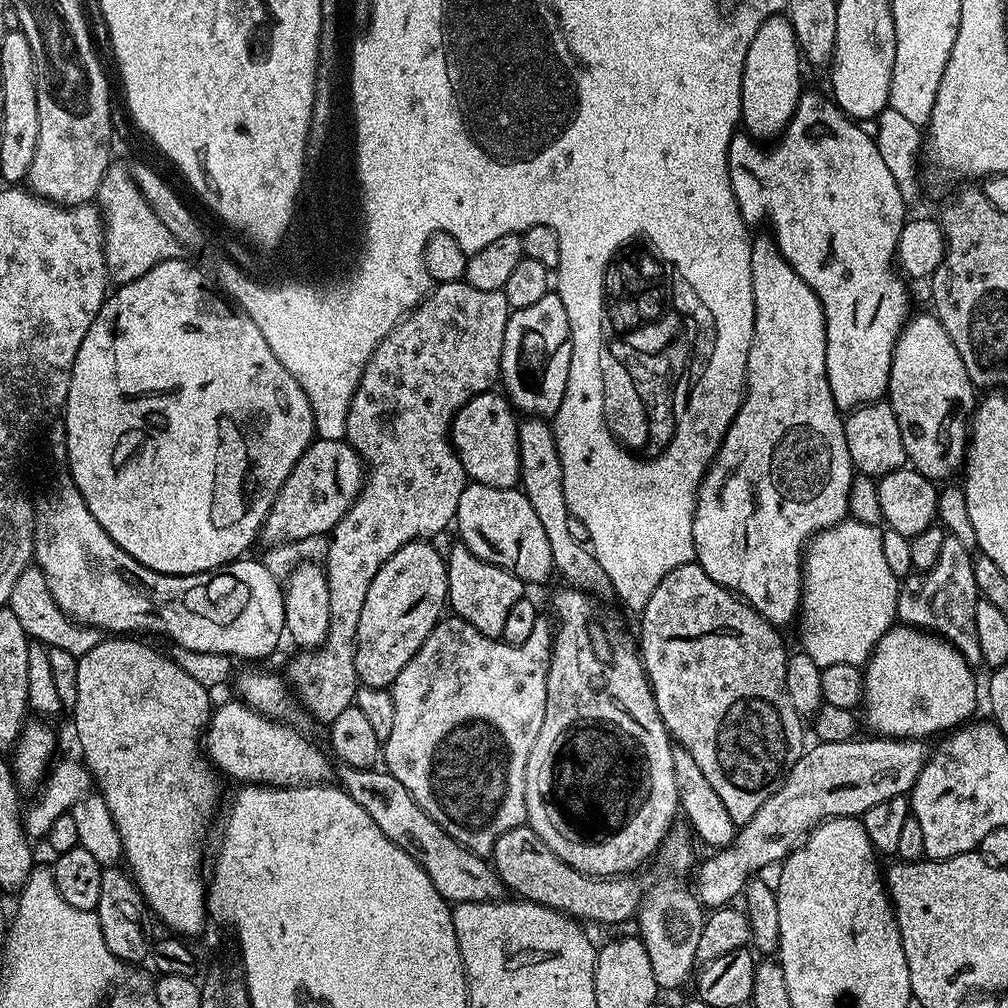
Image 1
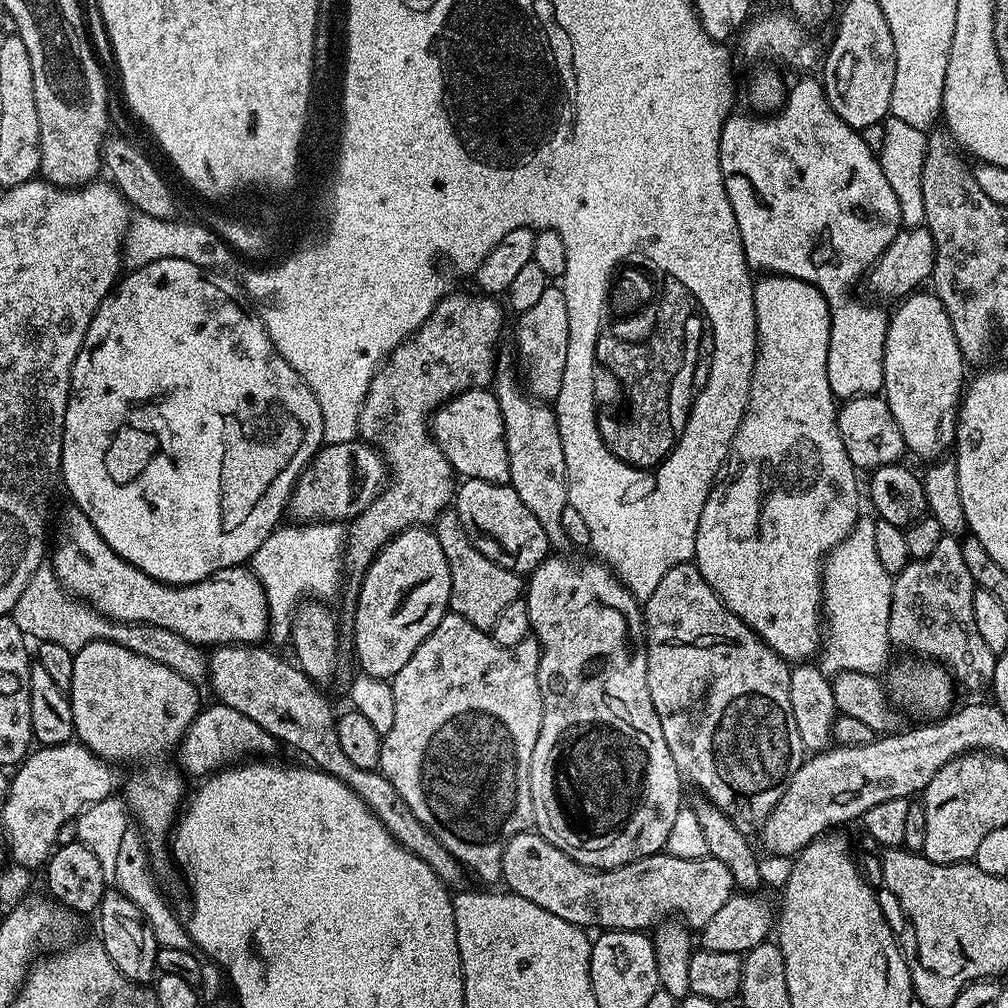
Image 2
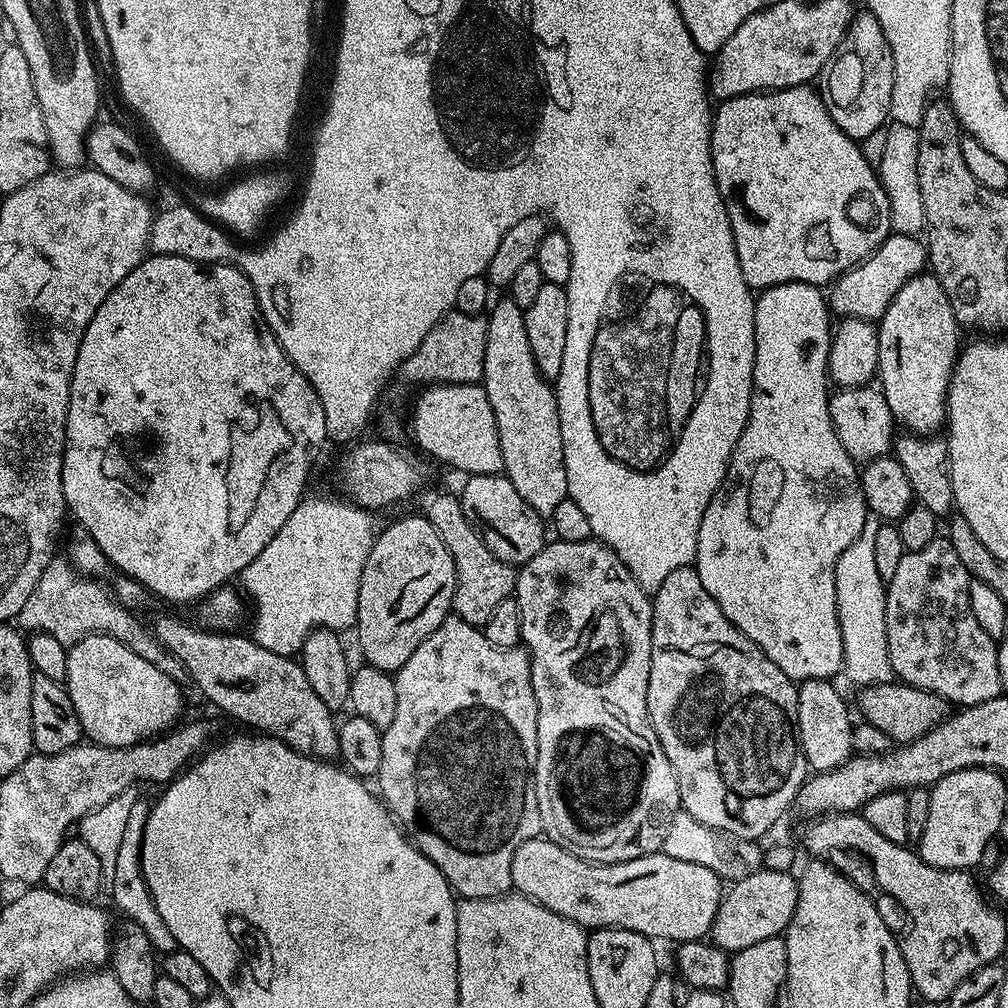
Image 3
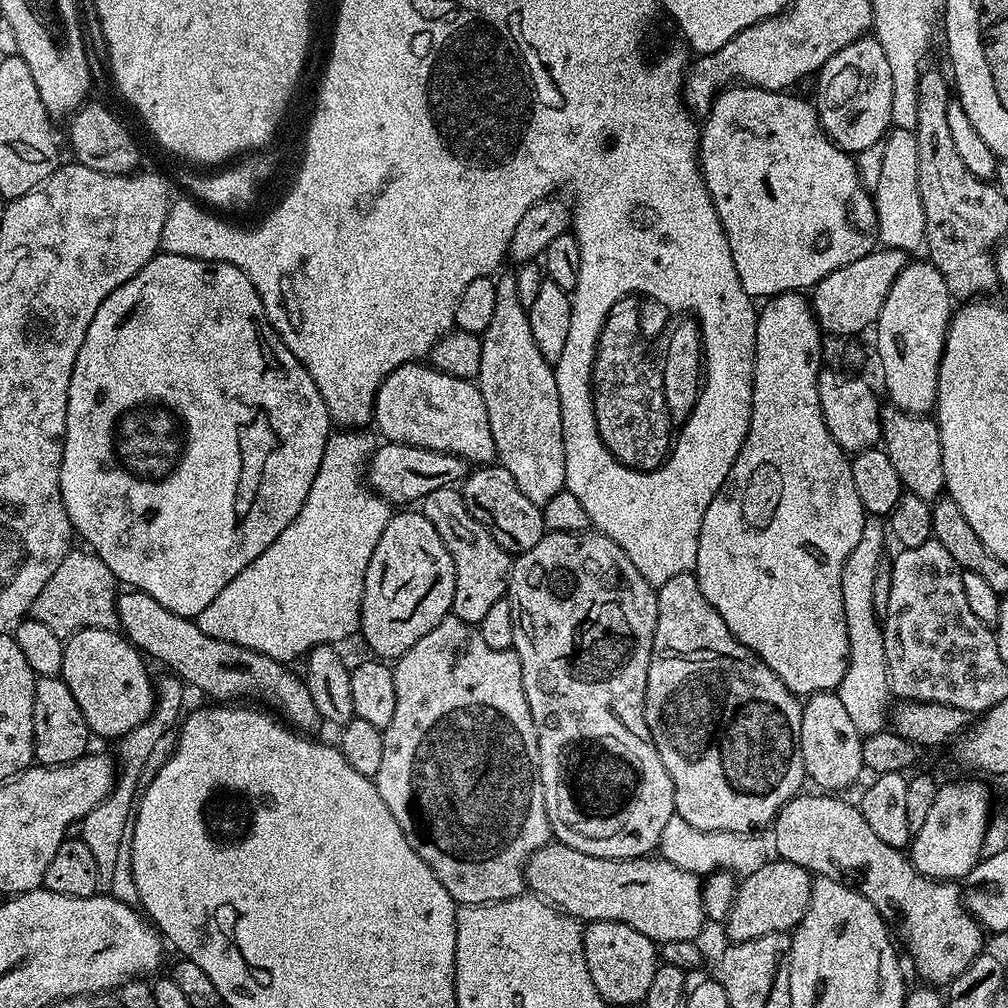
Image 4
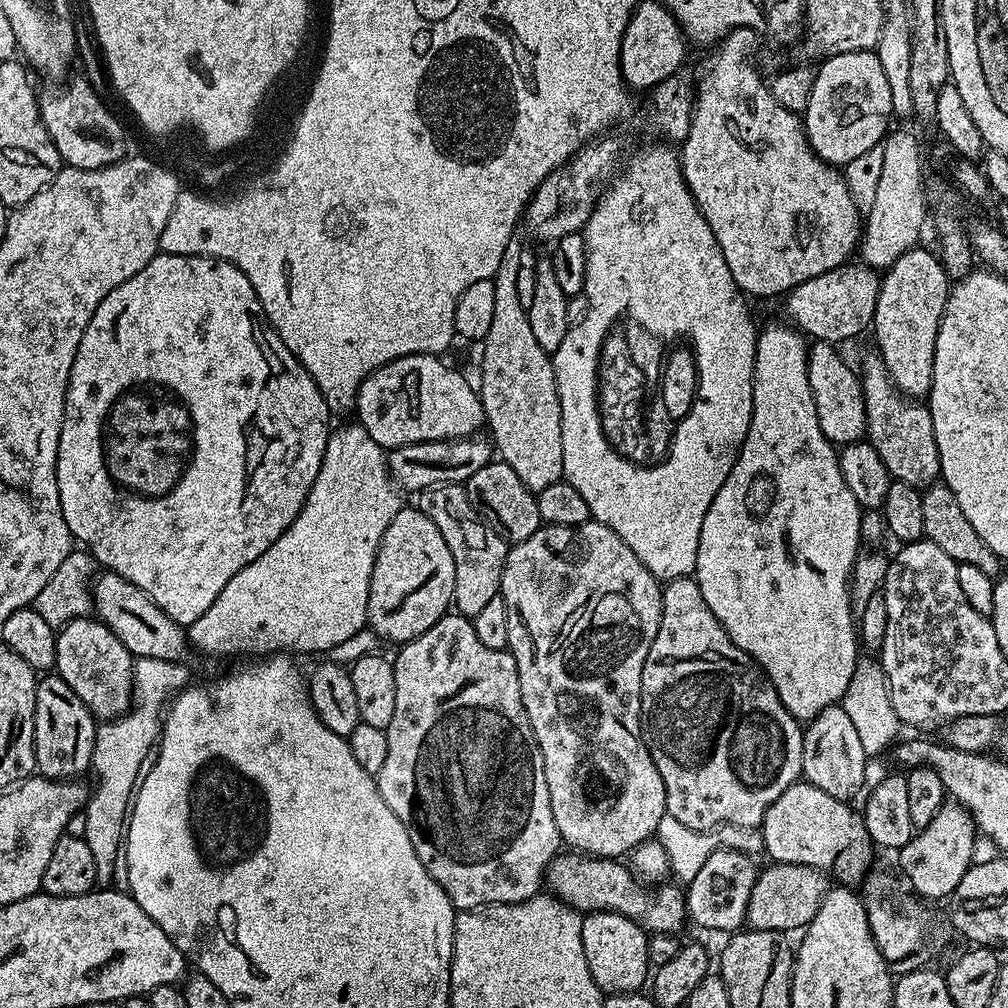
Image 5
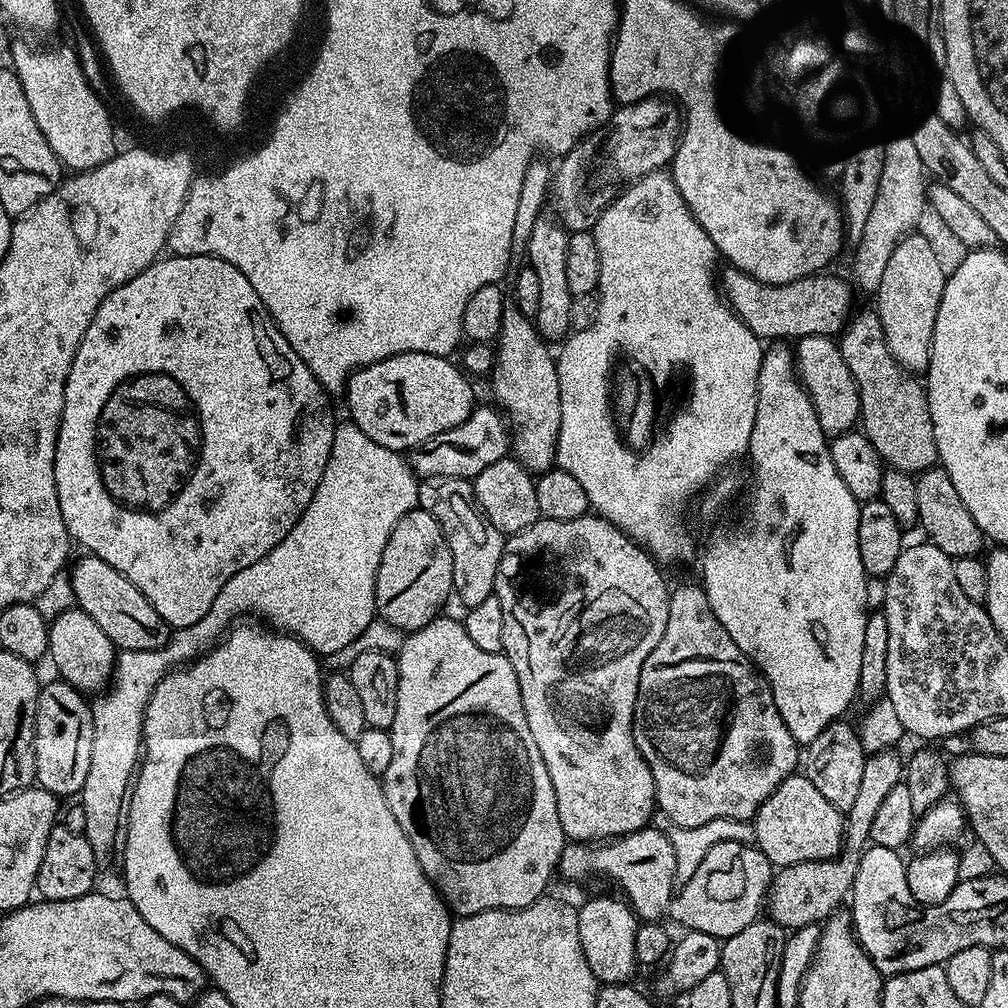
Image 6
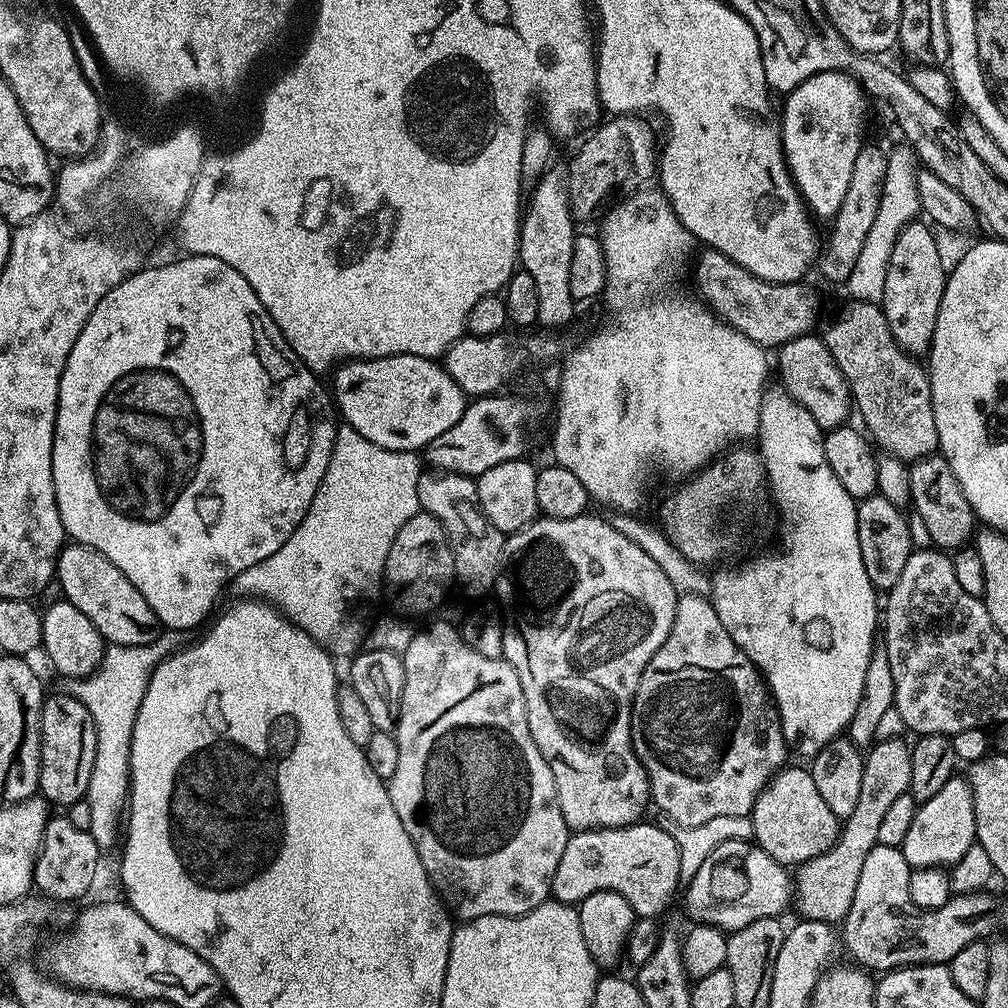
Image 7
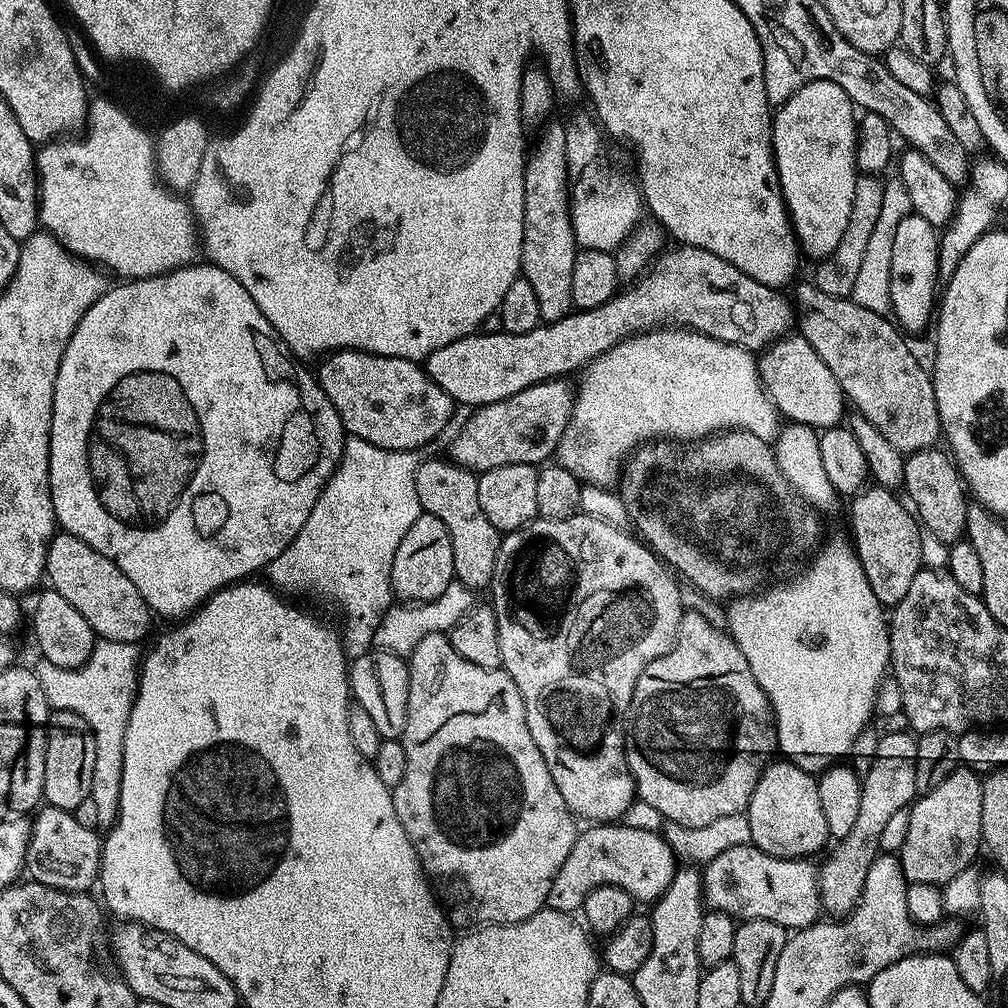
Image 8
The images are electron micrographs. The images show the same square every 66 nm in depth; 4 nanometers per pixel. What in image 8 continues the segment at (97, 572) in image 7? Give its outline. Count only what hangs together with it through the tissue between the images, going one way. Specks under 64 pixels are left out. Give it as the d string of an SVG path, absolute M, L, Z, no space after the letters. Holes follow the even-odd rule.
M63 530L57 531L48 544L44 571L46 580L52 583L49 584L51 591L62 594L62 598L66 598L66 602L70 602L70 606L90 622L99 639L135 645L136 640L142 639L147 632L150 609L142 594L138 594L134 582L130 582L130 578L126 578L110 558L86 546L82 538Z

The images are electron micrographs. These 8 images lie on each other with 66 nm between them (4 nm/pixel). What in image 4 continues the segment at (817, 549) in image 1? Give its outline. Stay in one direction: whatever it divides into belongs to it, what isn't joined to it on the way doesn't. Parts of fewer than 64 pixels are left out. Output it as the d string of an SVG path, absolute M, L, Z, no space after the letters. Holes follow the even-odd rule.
M865 519L862 538L858 546L854 546L842 570L842 598L848 627L848 672L842 678L838 694L842 698L842 706L846 706L847 712L850 713L854 730L858 730L861 737L873 736L885 731L890 720L888 700L893 699L892 689L888 683L882 620L877 616L873 603L875 571L878 570L885 555L883 554L884 536L886 540L886 524L883 519Z

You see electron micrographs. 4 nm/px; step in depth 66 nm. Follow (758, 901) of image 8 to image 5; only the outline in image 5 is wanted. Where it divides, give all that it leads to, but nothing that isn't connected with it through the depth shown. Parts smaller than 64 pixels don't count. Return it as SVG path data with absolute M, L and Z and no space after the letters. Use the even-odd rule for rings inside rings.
M730 847L710 854L698 874L686 884L687 919L712 932L735 933L746 921L746 906L758 875L757 865L752 865L752 861L751 855Z

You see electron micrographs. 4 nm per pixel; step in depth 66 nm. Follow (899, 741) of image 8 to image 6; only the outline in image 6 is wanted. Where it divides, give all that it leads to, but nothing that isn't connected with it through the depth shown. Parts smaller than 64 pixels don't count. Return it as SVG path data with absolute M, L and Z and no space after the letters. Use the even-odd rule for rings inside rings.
M892 750L874 752L865 759L862 786L858 786L854 807L846 814L846 833L839 856L830 860L790 864L775 873L766 902L767 915L775 924L785 930L804 928L808 924L819 925L843 905L840 904L843 900L845 903L849 899L852 883L859 873L860 853L870 844L874 817L878 815L882 802L886 802L890 790L894 790L894 786L901 784L904 778L906 764L903 759L899 760L896 754Z

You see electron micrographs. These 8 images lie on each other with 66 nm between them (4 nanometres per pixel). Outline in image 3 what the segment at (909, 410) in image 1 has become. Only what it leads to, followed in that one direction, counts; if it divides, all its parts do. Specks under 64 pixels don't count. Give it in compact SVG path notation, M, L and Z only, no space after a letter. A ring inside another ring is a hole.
M931 274L910 278L894 294L886 314L878 321L878 387L897 425L905 424L909 433L931 437L945 427L948 387L961 343L959 334L946 290Z

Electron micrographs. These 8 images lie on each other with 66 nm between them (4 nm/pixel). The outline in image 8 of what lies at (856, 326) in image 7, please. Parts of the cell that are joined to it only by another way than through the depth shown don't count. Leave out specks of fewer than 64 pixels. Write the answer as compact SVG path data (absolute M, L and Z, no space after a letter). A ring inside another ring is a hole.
M812 284L798 285L796 296L805 310L801 316L799 313L796 320L799 335L806 338L818 356L826 362L845 397L851 403L854 402L853 407L871 424L877 425L886 440L902 454L933 447L939 441L938 436L941 437L942 427L931 373L918 362L895 323L883 313L867 310L850 298L838 298Z

